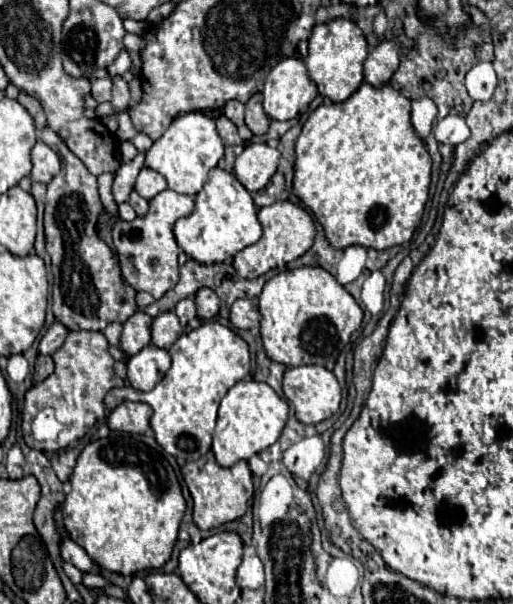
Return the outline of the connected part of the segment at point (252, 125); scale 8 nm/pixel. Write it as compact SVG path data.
M255 93L245 105L245 125L253 131L253 135L265 135L269 129L269 117L261 107L261 93Z

